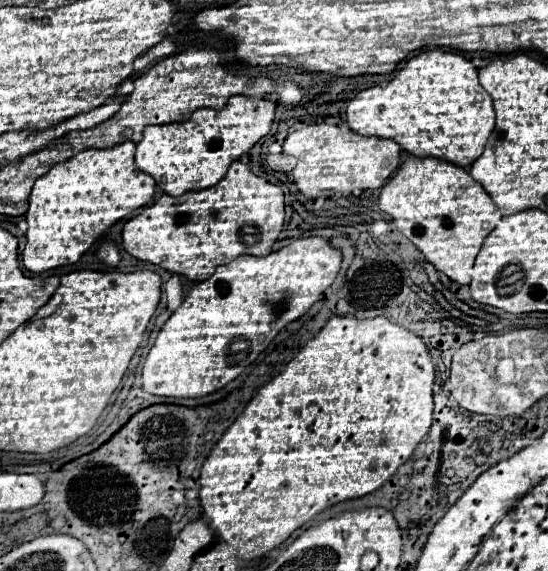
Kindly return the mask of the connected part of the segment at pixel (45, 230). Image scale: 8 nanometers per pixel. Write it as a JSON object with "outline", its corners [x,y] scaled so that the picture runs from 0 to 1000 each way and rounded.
{"outline":[[[228,247],[203,261],[155,261],[97,289],[89,303],[64,317],[53,345],[53,370],[46,377],[53,401],[42,436],[42,464],[57,478],[141,461],[206,391],[276,352],[283,317],[246,292],[243,271],[243,247]]]}

